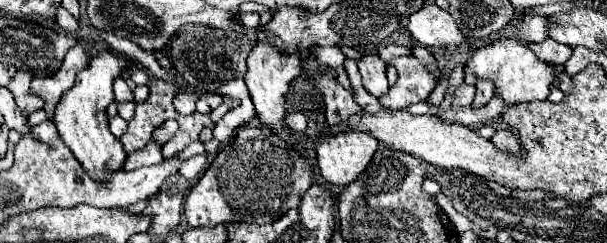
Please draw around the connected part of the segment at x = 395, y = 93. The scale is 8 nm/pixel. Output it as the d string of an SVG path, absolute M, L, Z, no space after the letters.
M399 56L389 62L399 74L395 86L389 88L385 96L379 98L379 104L389 110L403 110L411 104L425 102L435 88L435 78L421 66L415 56Z

